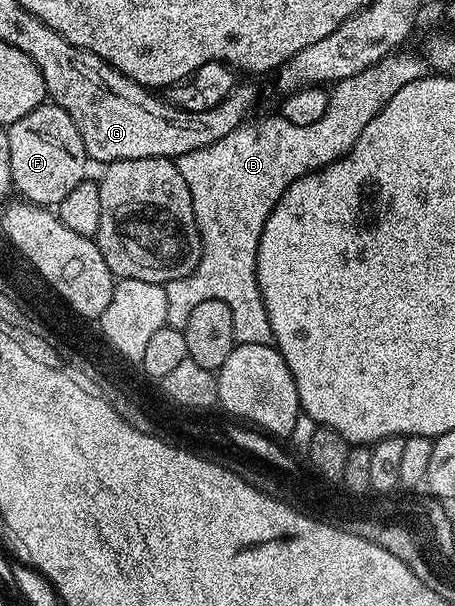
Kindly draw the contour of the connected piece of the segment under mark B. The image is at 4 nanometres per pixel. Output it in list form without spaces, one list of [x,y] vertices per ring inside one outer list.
[[[406,50],[387,55],[379,64],[369,66],[361,74],[353,78],[345,78],[334,85],[329,92],[329,106],[317,122],[310,126],[293,126],[282,114],[269,116],[256,124],[245,122],[237,130],[225,134],[221,142],[213,142],[213,146],[205,146],[201,150],[189,150],[189,154],[174,157],[175,164],[181,170],[181,178],[185,178],[185,186],[189,186],[191,196],[199,196],[199,214],[195,217],[197,230],[201,234],[201,262],[197,262],[197,270],[193,270],[185,278],[170,280],[165,285],[167,293],[167,324],[172,328],[183,328],[189,322],[189,314],[193,314],[193,306],[200,302],[220,300],[229,306],[233,314],[233,334],[236,344],[252,344],[253,346],[274,345],[273,326],[269,326],[269,314],[265,310],[265,302],[261,298],[261,290],[257,282],[257,246],[261,242],[261,232],[265,230],[265,222],[277,202],[302,176],[327,168],[334,160],[339,160],[361,138],[361,130],[377,118],[377,114],[401,90],[401,86],[409,86],[409,82],[424,80],[429,74],[429,65],[422,55],[410,56]]]

